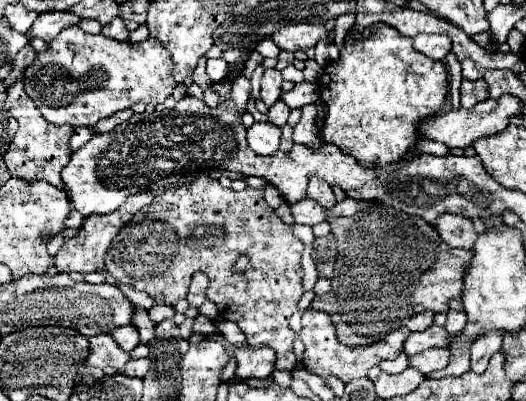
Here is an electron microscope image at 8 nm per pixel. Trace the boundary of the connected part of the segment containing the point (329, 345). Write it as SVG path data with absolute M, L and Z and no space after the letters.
M307 308L303 312L303 330L301 330L301 342L305 344L305 352L303 352L303 364L309 372L327 378L327 376L337 376L343 382L351 382L355 378L365 378L369 368L377 366L381 360L387 358L396 358L397 354L403 352L403 344L410 334L410 330L402 326L397 330L385 336L381 342L369 344L369 346L345 346L339 342L337 338L337 328L331 322L331 316L327 316L327 312L315 310L315 308Z

